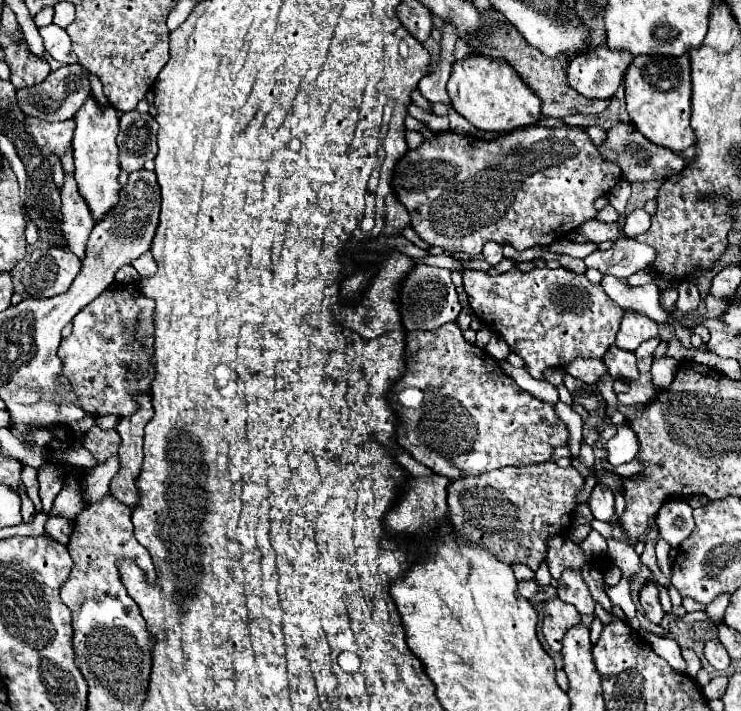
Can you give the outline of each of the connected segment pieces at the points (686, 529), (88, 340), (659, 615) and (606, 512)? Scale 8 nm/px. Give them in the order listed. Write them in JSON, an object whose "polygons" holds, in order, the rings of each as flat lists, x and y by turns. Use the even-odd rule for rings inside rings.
{"polygons":[[[669,499,663,503,655,517,655,525,659,527,659,535,671,545,679,547,683,539,687,539,693,531,693,509,683,499]],[[113,285,111,289,105,289,97,299,93,299,87,307,83,307,75,317,73,317,73,333,65,337,59,345,59,357,63,361,63,371,69,383,73,385,81,407,89,415,117,415,125,417,135,411,135,393,149,391,153,381,153,365,149,359,149,349,151,345,145,345,145,339,151,339,153,333,153,323,151,323,151,311,153,311,153,301,143,297,135,285]],[[651,581,649,585,645,585,645,589,641,589,639,601,641,601,641,605,643,605,645,617,647,617,651,623,661,625,661,621,663,621,663,617,665,617,665,611,663,611,663,607,661,607,661,603,659,603,657,587,655,587,653,581]],[[595,485,595,489,591,491,589,509,595,519,609,521,613,517,613,493,603,485]]]}

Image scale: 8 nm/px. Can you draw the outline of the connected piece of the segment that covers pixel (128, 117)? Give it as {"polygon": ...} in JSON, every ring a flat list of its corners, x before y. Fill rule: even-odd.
{"polygon":[[129,111,119,117,119,151,121,151,121,169,127,173,143,169,147,159,153,159,157,153,157,127,155,119,145,113]]}

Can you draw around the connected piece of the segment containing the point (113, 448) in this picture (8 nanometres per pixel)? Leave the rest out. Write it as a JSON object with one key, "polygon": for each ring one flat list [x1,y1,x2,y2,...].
{"polygon":[[93,425,83,441,83,445,97,457,99,463,105,463,111,455,117,453,121,437,117,431,103,431,99,425]]}

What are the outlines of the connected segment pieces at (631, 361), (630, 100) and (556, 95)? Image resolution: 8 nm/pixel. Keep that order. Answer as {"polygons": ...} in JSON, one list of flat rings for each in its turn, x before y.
{"polygons":[[[611,345,607,353,603,355,603,363,607,367,607,373,613,379,621,381,635,381,639,377,637,365,635,365,635,355,627,353,625,349,619,349,617,345]],[[639,55,633,59,625,73,625,103,635,129,645,135,655,145,667,147,671,151,685,151,687,147,695,145,695,133,689,125,691,117,691,67,689,55,669,57,669,55]],[[491,11,491,13,479,13,483,17,483,27,479,31,475,31,467,43,471,45,471,53,473,55,487,55,493,59,505,59,511,63,511,67,521,75,521,79,543,99,543,115,545,117,567,117,567,115,577,115,577,113,601,113,609,107,611,99,589,99,583,97,581,93,577,93,575,89,569,87,567,83,567,59,565,57,557,57,551,59,545,53,541,53,539,49,531,47,523,35,499,13,499,11]]]}

